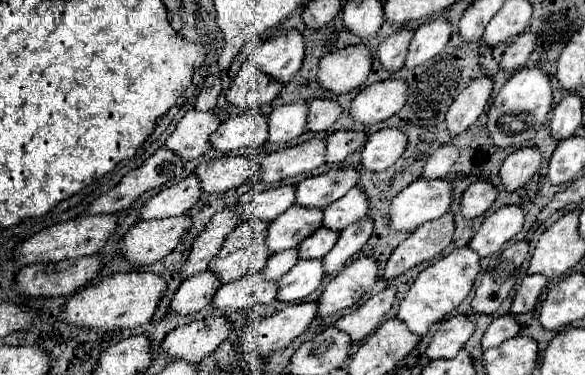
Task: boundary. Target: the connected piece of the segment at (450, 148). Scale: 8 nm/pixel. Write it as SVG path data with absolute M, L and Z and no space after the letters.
M452 142L436 148L434 154L430 156L422 176L424 178L444 178L448 174L448 170L454 166L456 158L458 158L458 148Z

